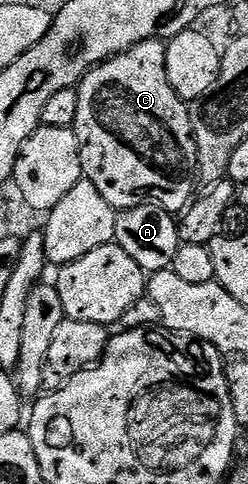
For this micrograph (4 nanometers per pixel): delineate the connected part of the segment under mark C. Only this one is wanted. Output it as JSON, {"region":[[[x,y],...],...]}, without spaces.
{"region":[[[159,38],[140,42],[89,70],[75,87],[78,116],[74,129],[84,178],[92,182],[94,188],[102,192],[106,204],[118,212],[149,205],[161,206],[176,216],[188,209],[197,193],[197,179],[188,178],[188,173],[196,170],[196,141],[190,124],[190,106],[178,96],[178,92],[174,92],[166,76],[167,51],[167,45]]]}

